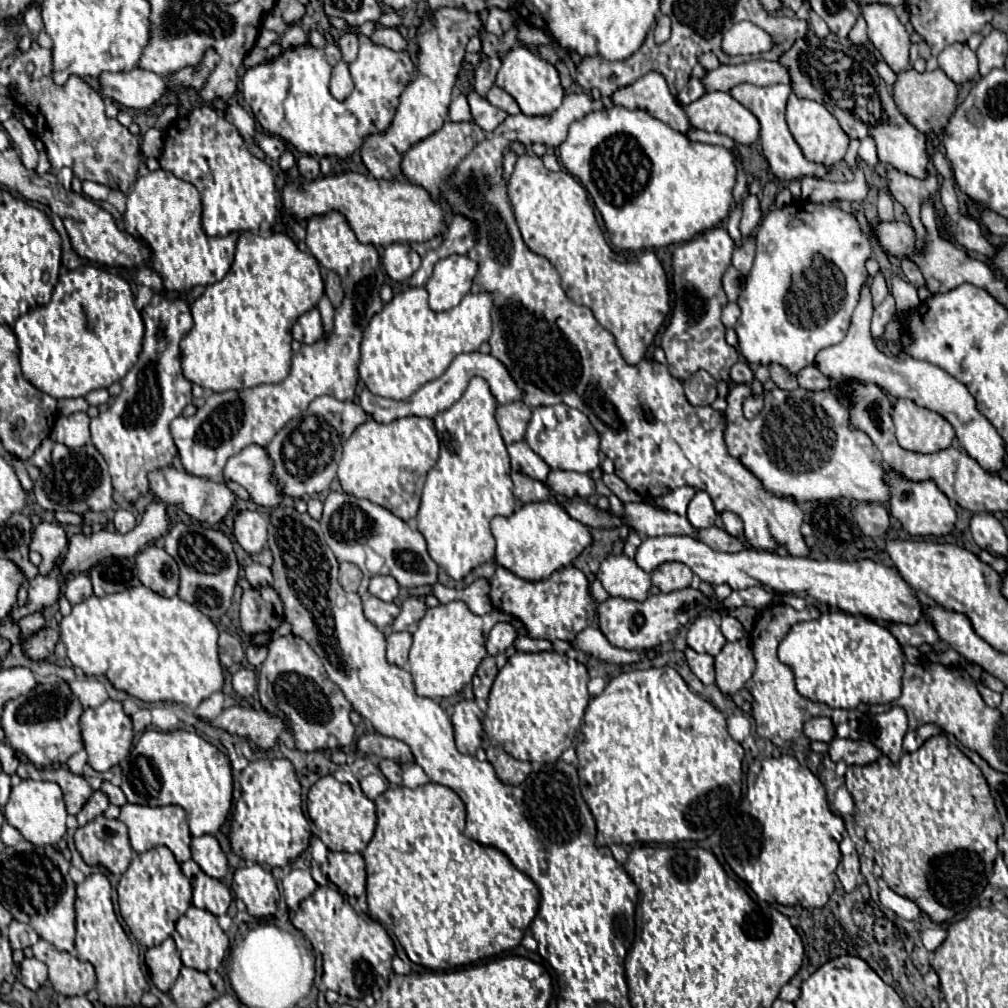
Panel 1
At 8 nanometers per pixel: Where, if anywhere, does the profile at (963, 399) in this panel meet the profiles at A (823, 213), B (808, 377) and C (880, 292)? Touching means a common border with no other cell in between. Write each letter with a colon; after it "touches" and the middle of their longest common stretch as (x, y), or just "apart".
A: touches (848, 325)
B: touches (822, 373)
C: touches (870, 293)

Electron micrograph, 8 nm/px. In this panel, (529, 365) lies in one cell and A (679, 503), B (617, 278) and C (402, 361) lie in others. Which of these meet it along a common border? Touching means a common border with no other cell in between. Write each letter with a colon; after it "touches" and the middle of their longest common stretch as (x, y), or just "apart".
A: touches (676, 489)
B: touches (561, 284)
C: touches (491, 309)

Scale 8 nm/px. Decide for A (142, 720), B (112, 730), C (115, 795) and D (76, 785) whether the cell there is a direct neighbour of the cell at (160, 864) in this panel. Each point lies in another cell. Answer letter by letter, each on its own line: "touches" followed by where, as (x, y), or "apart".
A: apart
B: apart
C: apart
D: apart

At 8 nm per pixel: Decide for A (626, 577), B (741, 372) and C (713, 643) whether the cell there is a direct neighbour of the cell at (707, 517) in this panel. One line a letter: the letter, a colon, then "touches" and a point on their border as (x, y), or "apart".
A: apart
B: apart
C: apart

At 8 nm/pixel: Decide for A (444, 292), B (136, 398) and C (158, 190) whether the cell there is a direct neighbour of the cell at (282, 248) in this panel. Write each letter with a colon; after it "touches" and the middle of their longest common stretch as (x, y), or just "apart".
A: apart
B: touches (180, 346)
C: touches (230, 265)

